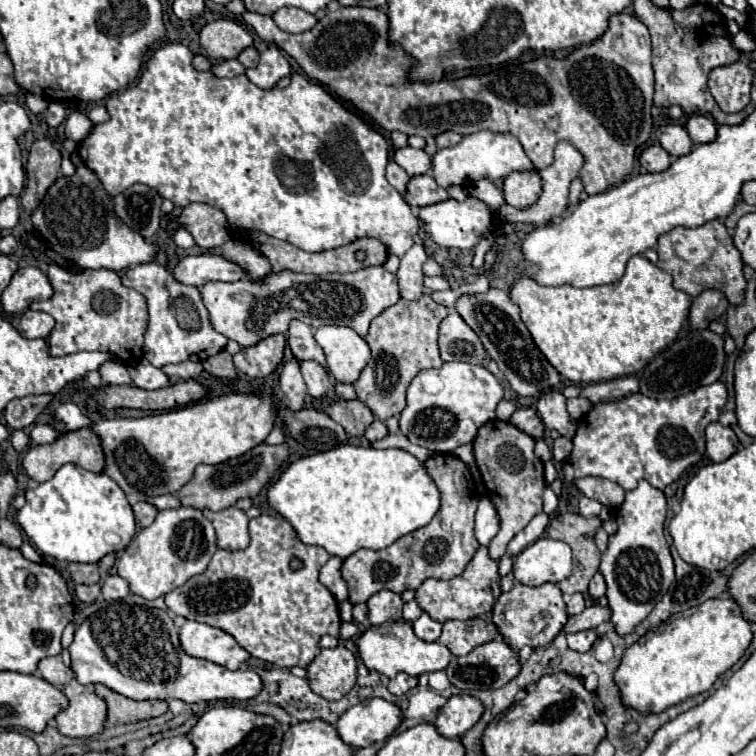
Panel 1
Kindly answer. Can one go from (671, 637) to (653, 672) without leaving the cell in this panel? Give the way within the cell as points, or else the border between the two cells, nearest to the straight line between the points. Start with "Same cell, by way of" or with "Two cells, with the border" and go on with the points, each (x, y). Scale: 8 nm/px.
Same cell, by way of (664, 655)

